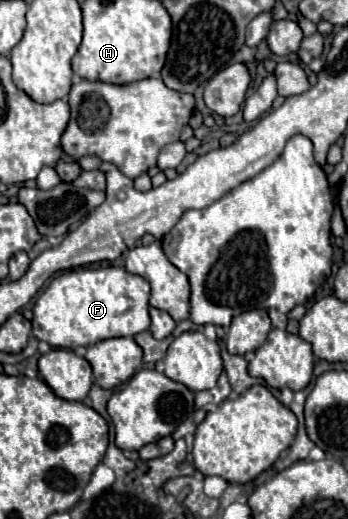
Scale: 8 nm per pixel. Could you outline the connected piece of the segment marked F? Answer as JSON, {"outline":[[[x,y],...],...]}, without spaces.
{"outline":[[[118,266],[104,268],[76,268],[52,278],[48,288],[34,304],[32,334],[54,348],[92,346],[106,338],[136,336],[148,330],[148,298],[150,284],[136,274]]]}

